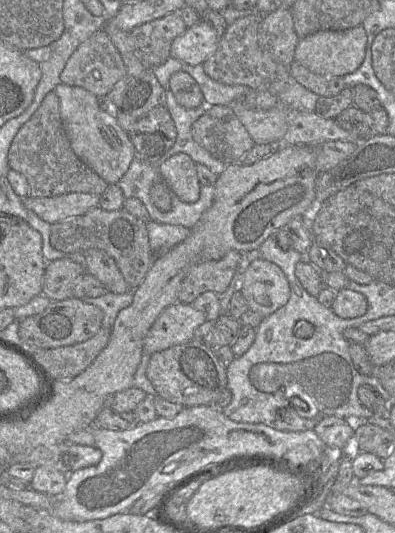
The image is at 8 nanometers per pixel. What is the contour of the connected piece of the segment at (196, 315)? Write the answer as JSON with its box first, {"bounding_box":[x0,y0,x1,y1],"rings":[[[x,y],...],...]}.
{"bounding_box":[144,302,206,354],"rings":[[[177,302],[168,306],[155,320],[144,339],[147,354],[153,354],[194,339],[198,326],[206,321],[203,312],[191,304]]]}

